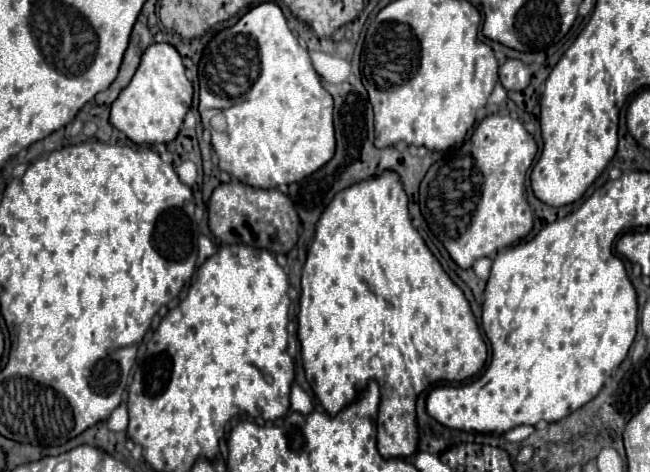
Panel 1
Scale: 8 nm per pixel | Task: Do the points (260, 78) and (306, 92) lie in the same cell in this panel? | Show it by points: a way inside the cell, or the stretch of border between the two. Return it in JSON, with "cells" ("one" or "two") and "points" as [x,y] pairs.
{"cells":"one","points":[[283,92]]}

